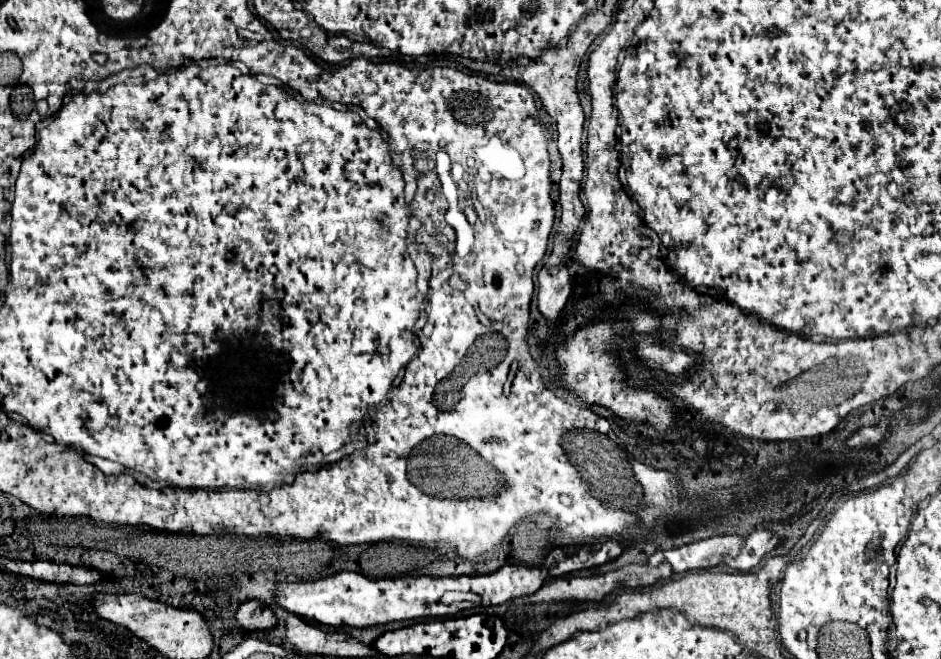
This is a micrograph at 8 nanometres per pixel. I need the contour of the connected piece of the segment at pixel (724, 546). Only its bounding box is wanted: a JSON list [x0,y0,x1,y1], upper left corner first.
[649,535,743,573]

